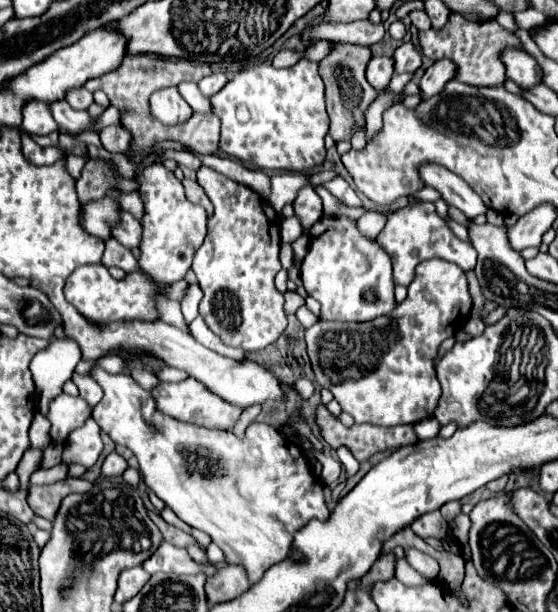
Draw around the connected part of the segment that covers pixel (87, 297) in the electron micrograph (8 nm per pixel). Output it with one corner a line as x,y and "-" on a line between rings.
159,162
149,164
137,176
137,192
143,200
141,218
141,256
137,260
139,272
127,274
123,280
115,280
107,270
97,270
97,264
77,268
65,282
65,298
77,308
77,312
95,326
107,326
111,322
131,320
159,320
155,300
163,296
163,286
169,286
185,278
191,268
193,254
203,244
207,232
205,208
191,204
183,192
183,184
173,172

